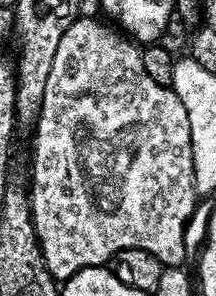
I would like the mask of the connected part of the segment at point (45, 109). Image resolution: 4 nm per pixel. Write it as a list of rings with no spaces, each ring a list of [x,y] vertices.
[[[78,17],[71,24],[71,28],[63,32],[63,40],[59,40],[59,49],[55,51],[55,64],[51,64],[51,76],[47,76],[47,88],[43,92],[41,115],[35,123],[37,135],[33,138],[33,166],[37,171],[33,174],[33,182],[31,178],[29,203],[33,209],[33,223],[43,260],[54,280],[69,278],[88,266],[105,266],[118,252],[127,248],[151,252],[151,256],[155,256],[155,260],[159,260],[162,267],[180,267],[185,258],[185,225],[193,214],[193,205],[199,201],[193,180],[191,122],[187,120],[187,108],[183,108],[183,100],[172,88],[155,84],[155,80],[147,76],[143,69],[141,50],[124,33],[118,32],[112,25],[104,26],[93,18],[85,17]]]

